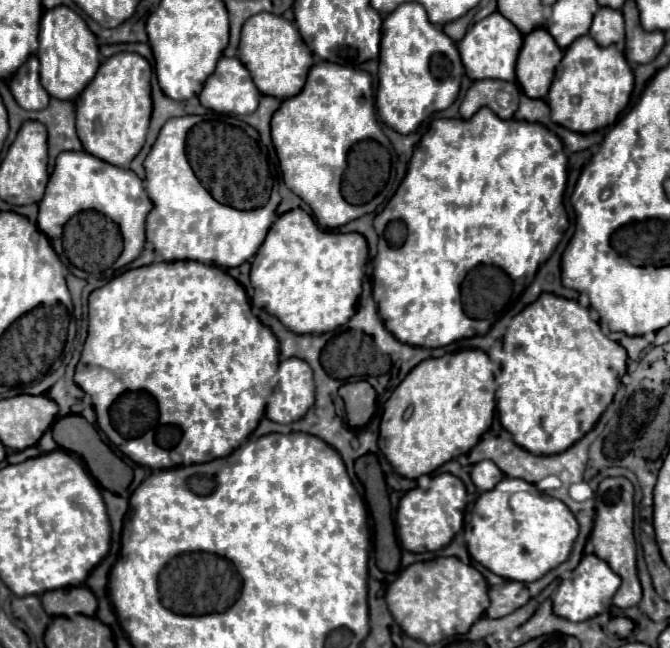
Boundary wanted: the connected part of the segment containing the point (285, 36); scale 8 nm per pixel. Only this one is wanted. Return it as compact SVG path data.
M271 12L255 14L243 24L239 60L249 70L261 94L275 98L291 98L299 94L305 86L307 72L313 66L313 54L303 42L299 30L283 16L275 16Z

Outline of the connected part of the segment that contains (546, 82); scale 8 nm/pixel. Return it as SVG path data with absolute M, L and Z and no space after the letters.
M533 30L525 36L519 60L517 82L529 98L545 98L563 50L549 38L547 30Z

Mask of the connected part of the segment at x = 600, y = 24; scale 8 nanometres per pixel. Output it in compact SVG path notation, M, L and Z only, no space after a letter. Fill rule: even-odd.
M599 8L599 12L593 18L593 26L589 30L589 36L599 46L611 46L611 44L623 44L625 32L623 32L623 14L619 10Z

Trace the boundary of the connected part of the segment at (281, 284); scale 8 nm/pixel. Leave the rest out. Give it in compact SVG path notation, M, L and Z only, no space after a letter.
M291 210L275 220L251 262L251 302L295 334L333 332L357 310L365 262L367 242L361 234L321 230L305 210Z

